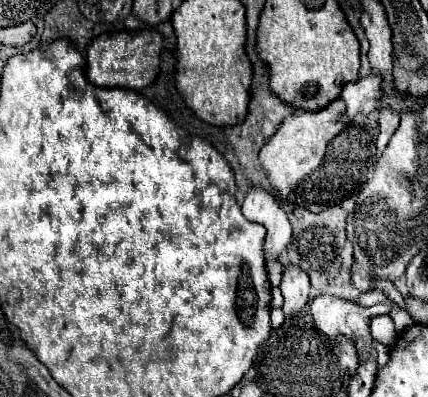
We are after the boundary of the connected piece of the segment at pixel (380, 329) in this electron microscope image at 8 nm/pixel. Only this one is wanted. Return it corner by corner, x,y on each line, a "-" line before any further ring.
379,315
374,317
373,321
371,321
371,335
373,335
373,339
375,339
377,343
389,345
391,339
397,335
391,317
389,315

